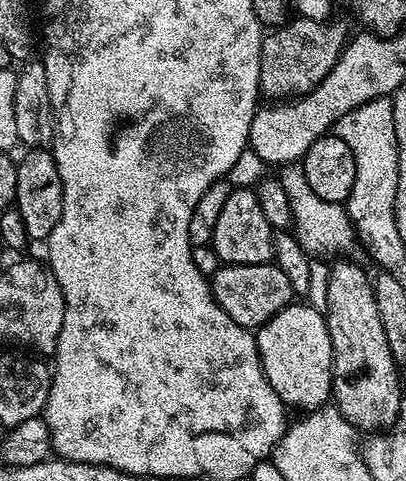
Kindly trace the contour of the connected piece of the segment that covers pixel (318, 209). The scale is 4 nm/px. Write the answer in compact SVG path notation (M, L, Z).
M287 164L280 170L283 171L278 171L277 177L285 188L285 196L289 196L293 233L308 254L312 256L318 256L318 254L350 255L347 253L357 246L357 235L355 225L351 223L351 217L347 214L346 205L321 200L321 196L317 196L317 192L313 192L313 188L309 188L309 180L305 180L302 165Z

